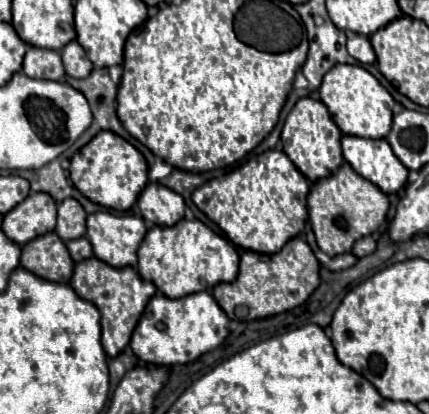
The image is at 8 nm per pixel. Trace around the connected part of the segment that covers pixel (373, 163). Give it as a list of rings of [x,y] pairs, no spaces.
[[[342,136],[344,160],[384,194],[402,190],[408,182],[408,168],[396,158],[386,140]]]

